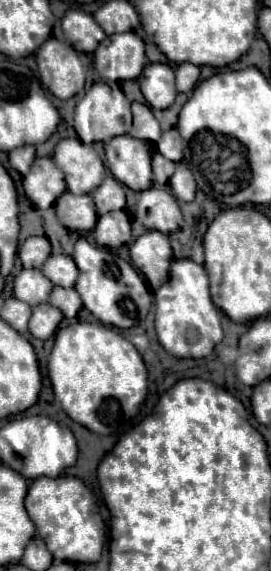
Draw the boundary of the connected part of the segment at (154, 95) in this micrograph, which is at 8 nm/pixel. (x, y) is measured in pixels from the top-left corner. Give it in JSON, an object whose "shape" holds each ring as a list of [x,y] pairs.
{"shape":[[[147,64],[143,76],[139,76],[139,84],[145,100],[155,110],[169,108],[177,96],[175,72],[167,64]]]}

